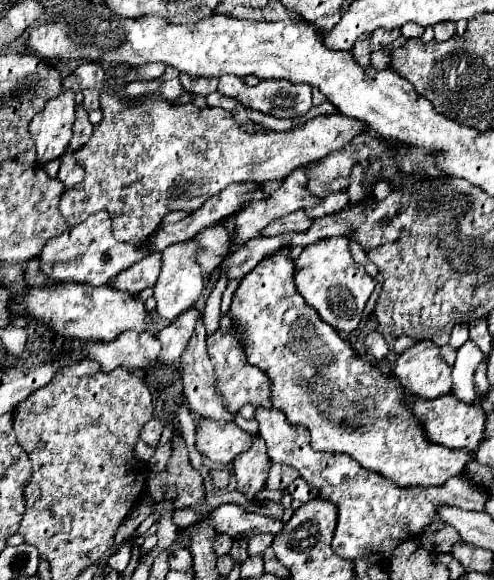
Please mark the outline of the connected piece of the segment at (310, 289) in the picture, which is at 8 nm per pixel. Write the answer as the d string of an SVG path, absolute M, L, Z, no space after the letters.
M332 237L328 241L318 241L310 247L304 247L302 255L296 259L296 287L306 303L314 307L326 323L336 327L342 337L346 337L358 329L376 281L368 277L364 267L354 263L348 249L348 239Z

